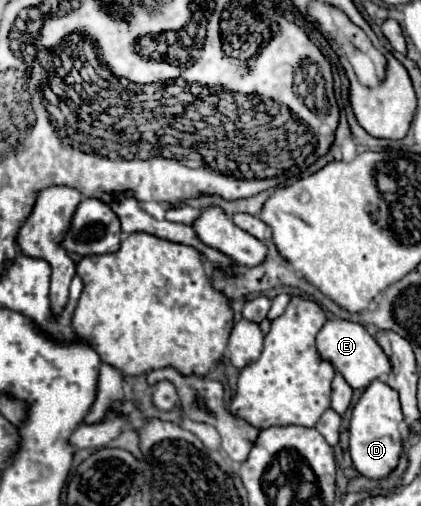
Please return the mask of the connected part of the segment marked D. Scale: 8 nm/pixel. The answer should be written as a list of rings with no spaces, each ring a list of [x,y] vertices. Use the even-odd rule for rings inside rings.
[[[374,380],[360,396],[358,404],[352,410],[352,420],[350,420],[350,456],[354,462],[354,468],[370,478],[370,480],[380,480],[386,478],[396,466],[402,456],[402,424],[404,416],[400,410],[400,400],[396,390],[392,390],[388,384],[382,380]]]

